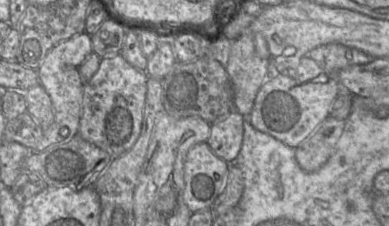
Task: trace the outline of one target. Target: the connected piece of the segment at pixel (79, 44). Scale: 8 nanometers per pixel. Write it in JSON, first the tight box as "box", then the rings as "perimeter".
{"box":[34,32,93,152],"perimeter":[[[83,32],[60,42],[47,53],[37,69],[39,83],[52,102],[54,121],[43,130],[43,136],[34,149],[35,152],[42,152],[52,145],[68,142],[78,135],[84,86],[79,75],[79,67],[93,51],[90,36]]]}

